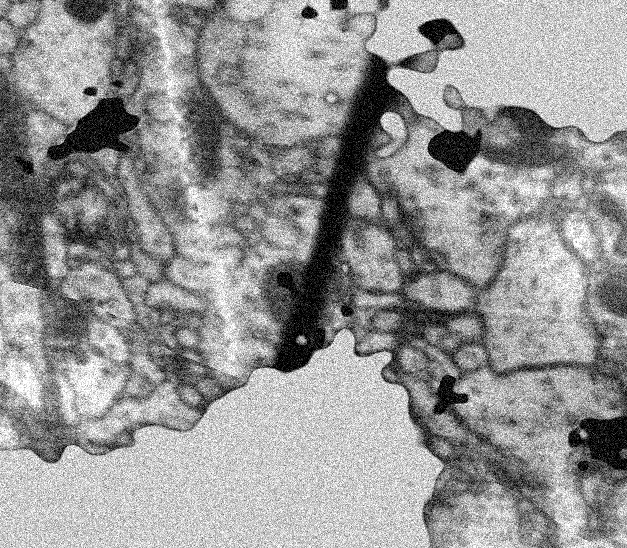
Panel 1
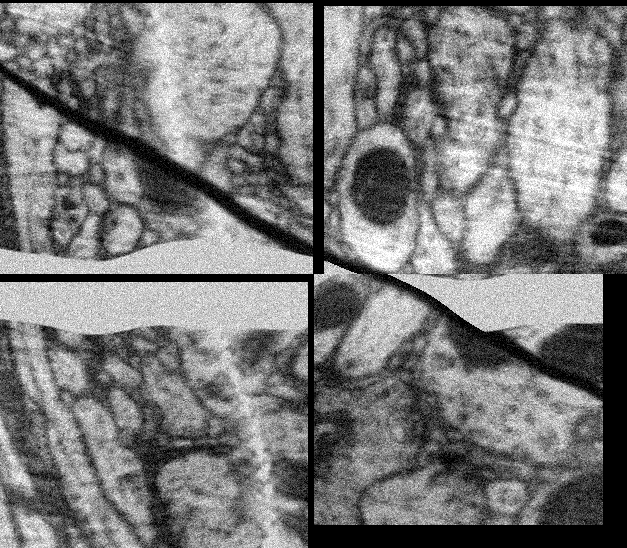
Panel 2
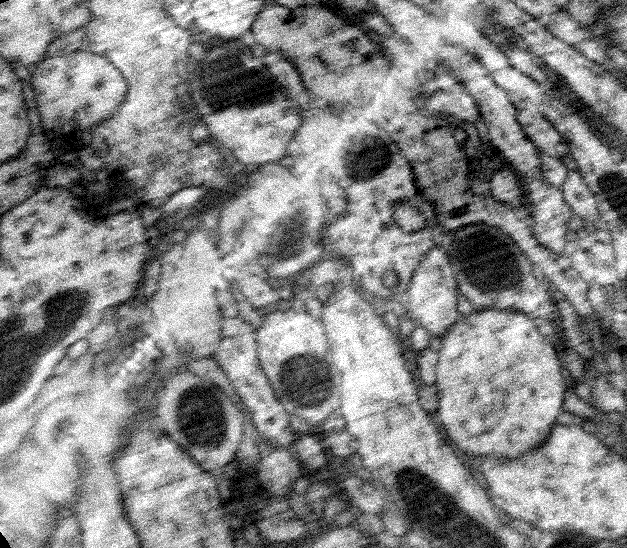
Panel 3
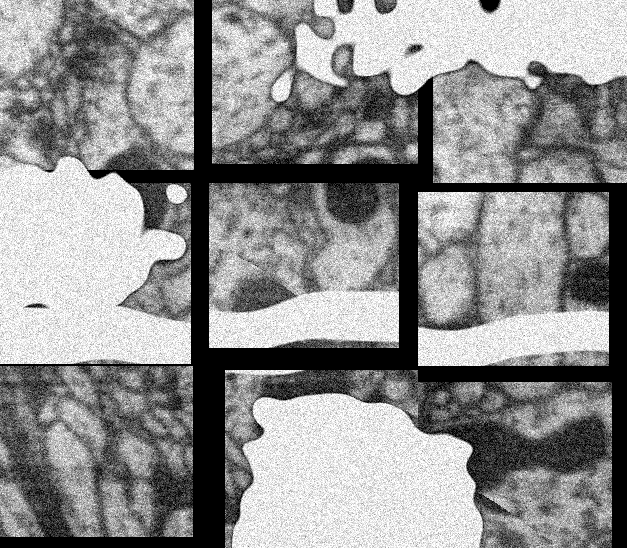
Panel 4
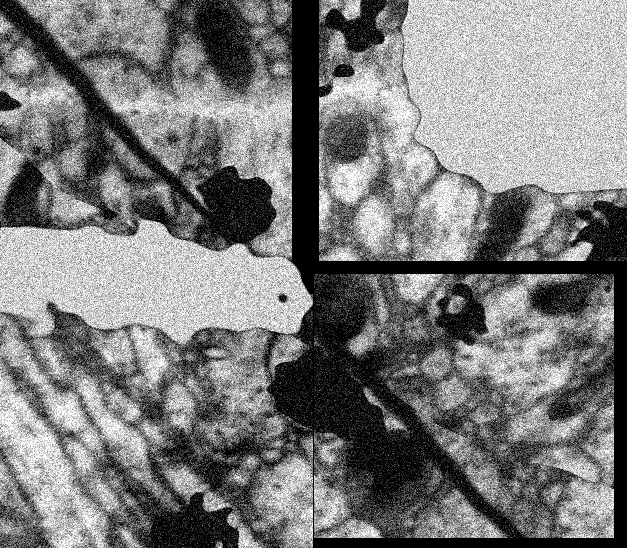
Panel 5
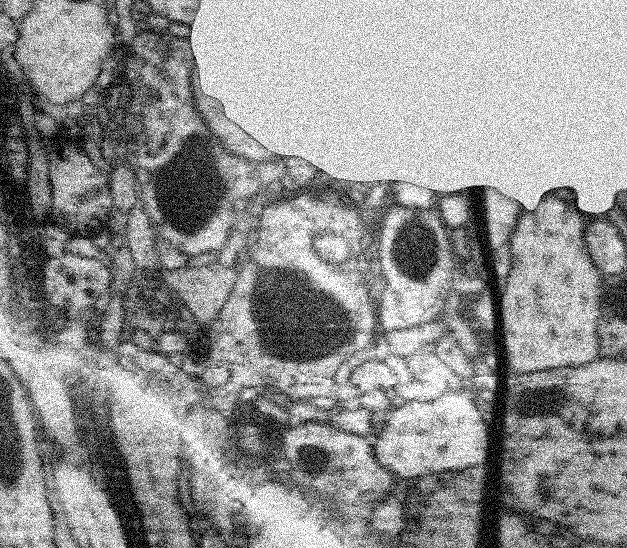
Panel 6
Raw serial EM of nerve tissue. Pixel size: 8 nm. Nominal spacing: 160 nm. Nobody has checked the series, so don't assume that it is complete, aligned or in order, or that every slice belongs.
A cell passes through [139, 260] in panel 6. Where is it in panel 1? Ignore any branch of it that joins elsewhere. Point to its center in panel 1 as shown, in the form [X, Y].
[154, 241]

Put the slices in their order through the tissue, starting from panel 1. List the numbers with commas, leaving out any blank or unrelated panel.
1, 6, 4, 2, 3, 5

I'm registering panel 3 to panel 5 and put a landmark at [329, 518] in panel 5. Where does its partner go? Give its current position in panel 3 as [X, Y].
[272, 27]

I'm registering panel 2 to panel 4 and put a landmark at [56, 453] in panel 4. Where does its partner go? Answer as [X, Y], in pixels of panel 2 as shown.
[51, 428]

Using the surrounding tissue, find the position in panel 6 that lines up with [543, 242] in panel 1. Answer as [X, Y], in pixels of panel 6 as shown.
[551, 261]

